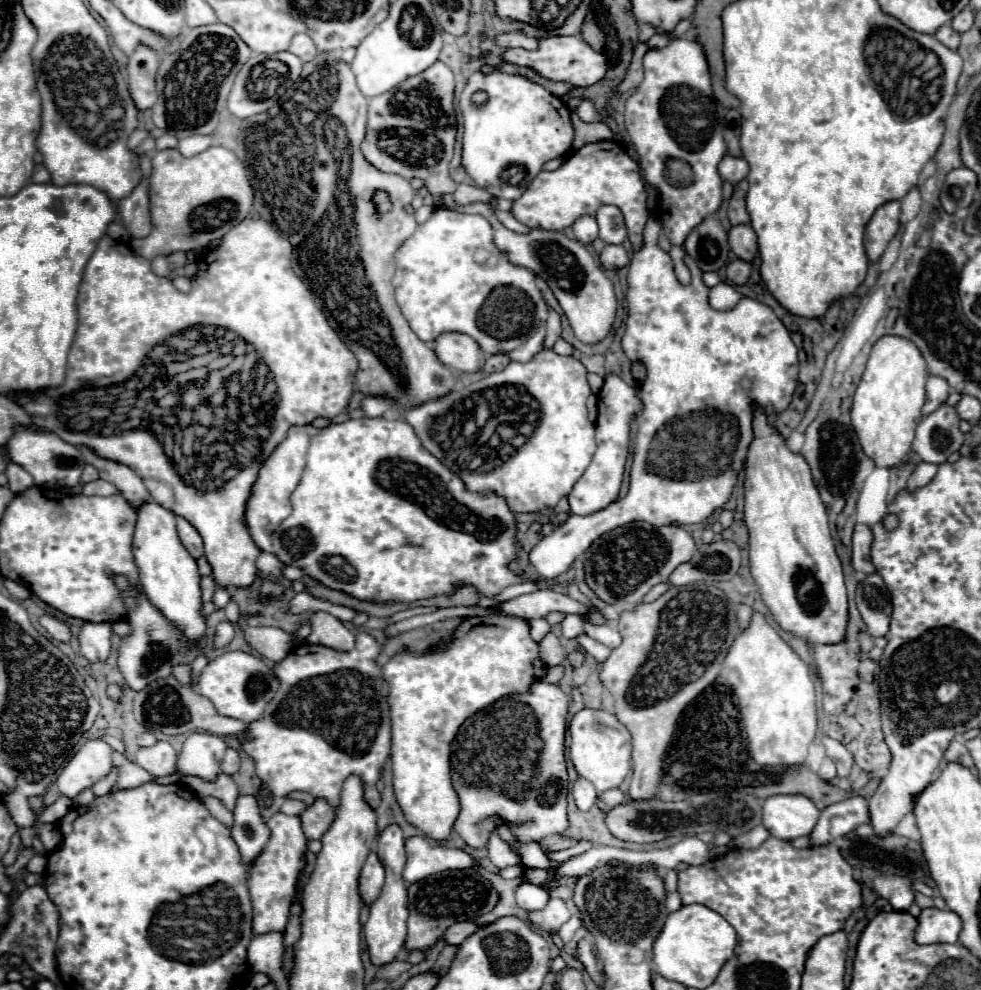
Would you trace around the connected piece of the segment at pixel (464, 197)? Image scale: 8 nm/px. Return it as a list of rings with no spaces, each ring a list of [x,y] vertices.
[[[458,185],[454,191],[454,201],[458,205],[472,205],[474,199],[480,201],[480,189],[474,189],[474,185]]]

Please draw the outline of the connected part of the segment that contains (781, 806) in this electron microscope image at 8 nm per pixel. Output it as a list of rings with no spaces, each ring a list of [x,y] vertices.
[[[776,795],[768,797],[762,807],[762,825],[772,837],[788,841],[800,835],[810,835],[820,811],[808,797]]]

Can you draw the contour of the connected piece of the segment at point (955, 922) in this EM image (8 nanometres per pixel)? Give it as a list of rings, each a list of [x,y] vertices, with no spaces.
[[[936,907],[922,909],[918,917],[916,943],[932,945],[932,943],[958,943],[958,933],[962,929],[962,921],[952,911],[940,911]]]

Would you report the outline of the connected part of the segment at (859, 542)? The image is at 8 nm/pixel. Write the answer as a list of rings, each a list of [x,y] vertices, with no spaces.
[[[858,523],[852,535],[852,567],[862,573],[874,573],[874,565],[870,561],[870,543],[872,529],[868,525]]]

